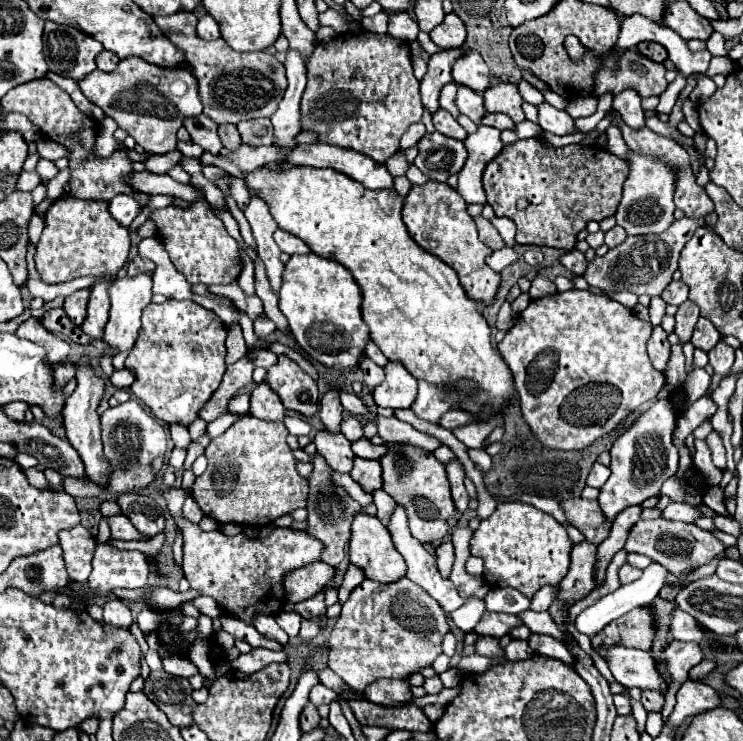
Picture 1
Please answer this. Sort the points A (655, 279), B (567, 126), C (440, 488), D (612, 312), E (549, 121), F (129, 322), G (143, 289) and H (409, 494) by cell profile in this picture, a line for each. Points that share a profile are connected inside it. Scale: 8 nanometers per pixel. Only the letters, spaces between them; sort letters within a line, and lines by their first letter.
A
B E
C H
D
F G

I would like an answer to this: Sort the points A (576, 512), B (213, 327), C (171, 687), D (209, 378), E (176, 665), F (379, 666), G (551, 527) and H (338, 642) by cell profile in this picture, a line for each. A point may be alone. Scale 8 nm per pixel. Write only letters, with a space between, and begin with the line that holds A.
A
B D
C
E
F H
G

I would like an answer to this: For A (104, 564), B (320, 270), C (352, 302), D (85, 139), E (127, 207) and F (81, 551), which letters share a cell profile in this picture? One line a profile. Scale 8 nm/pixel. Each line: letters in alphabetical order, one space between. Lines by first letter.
A
B C
D
E
F

